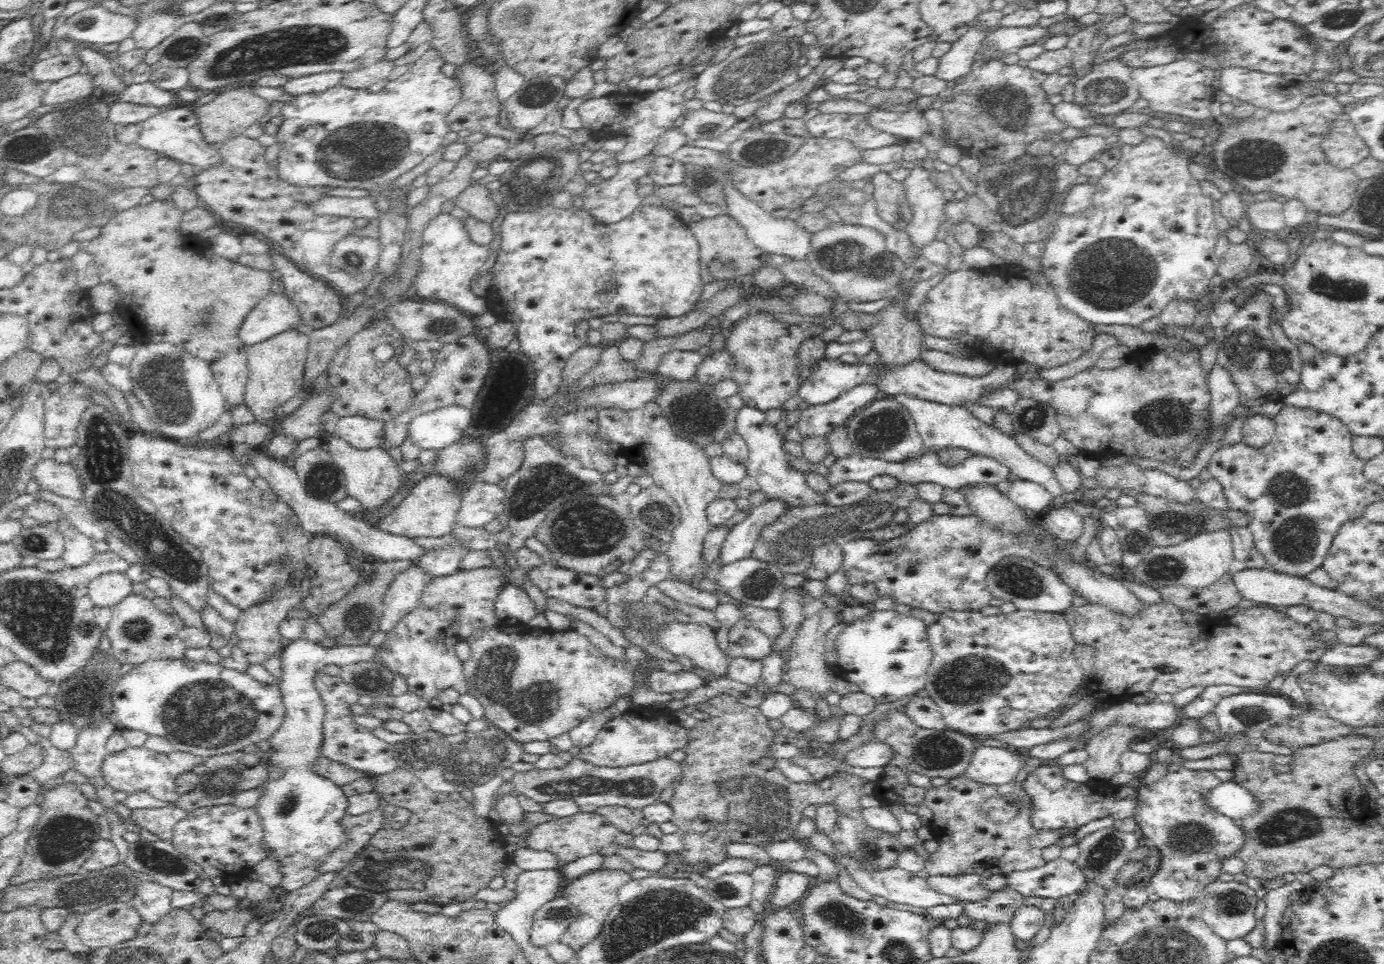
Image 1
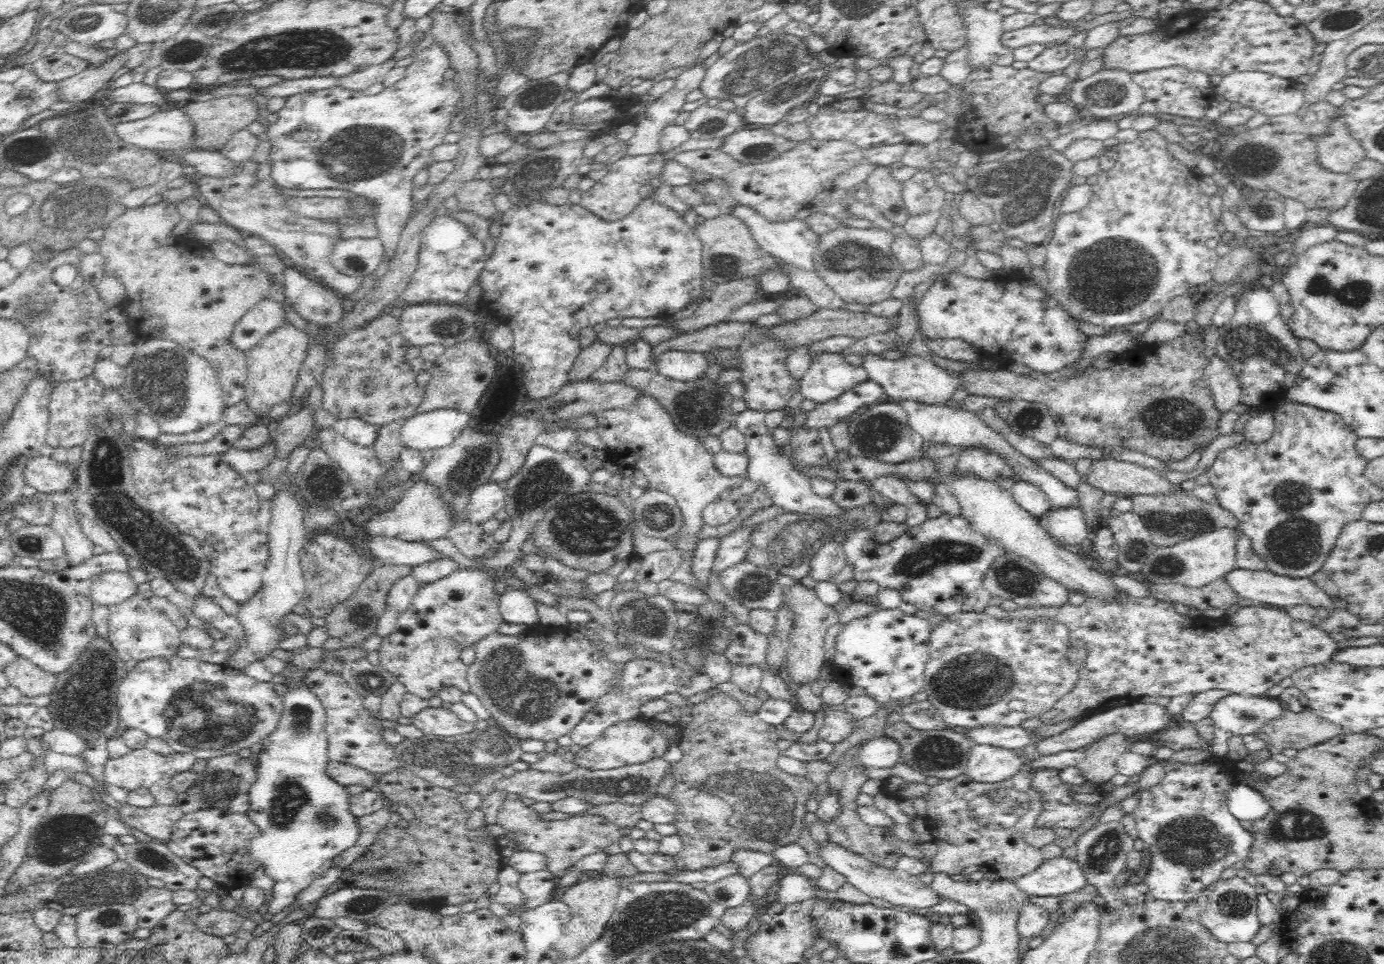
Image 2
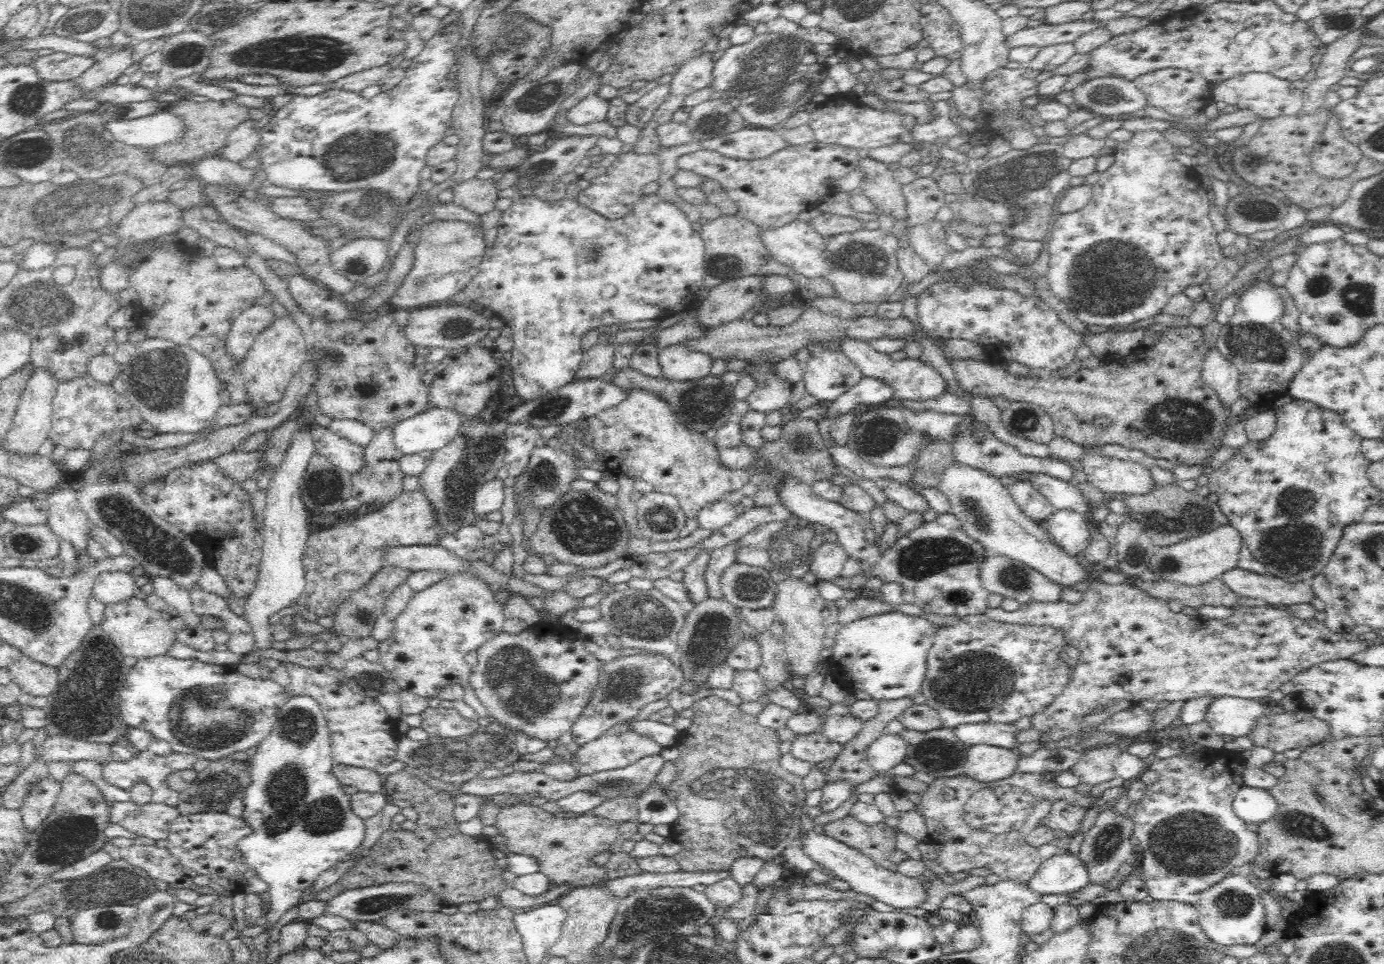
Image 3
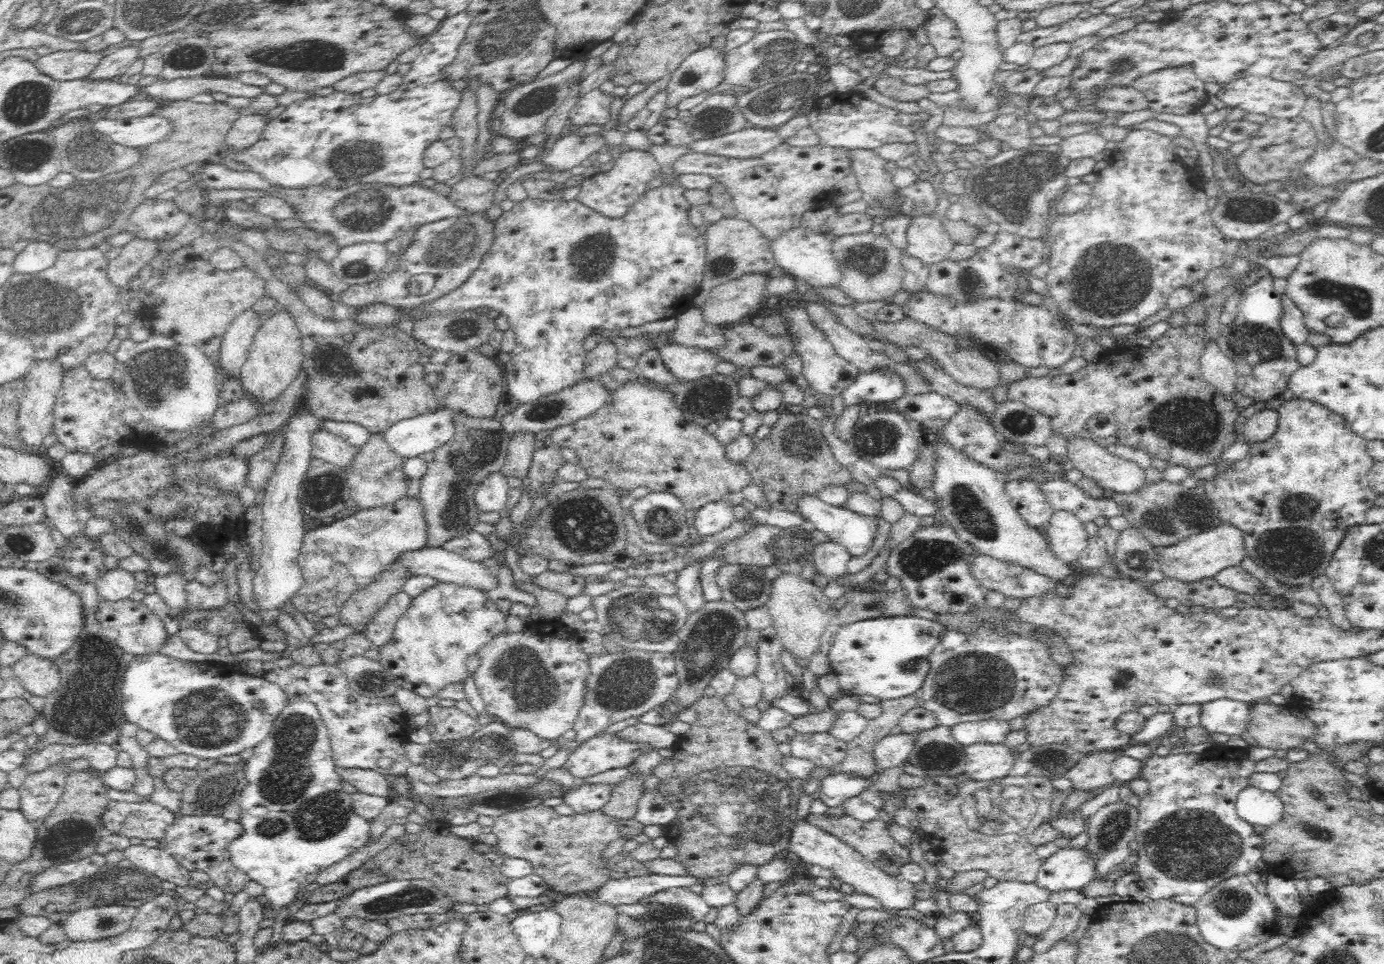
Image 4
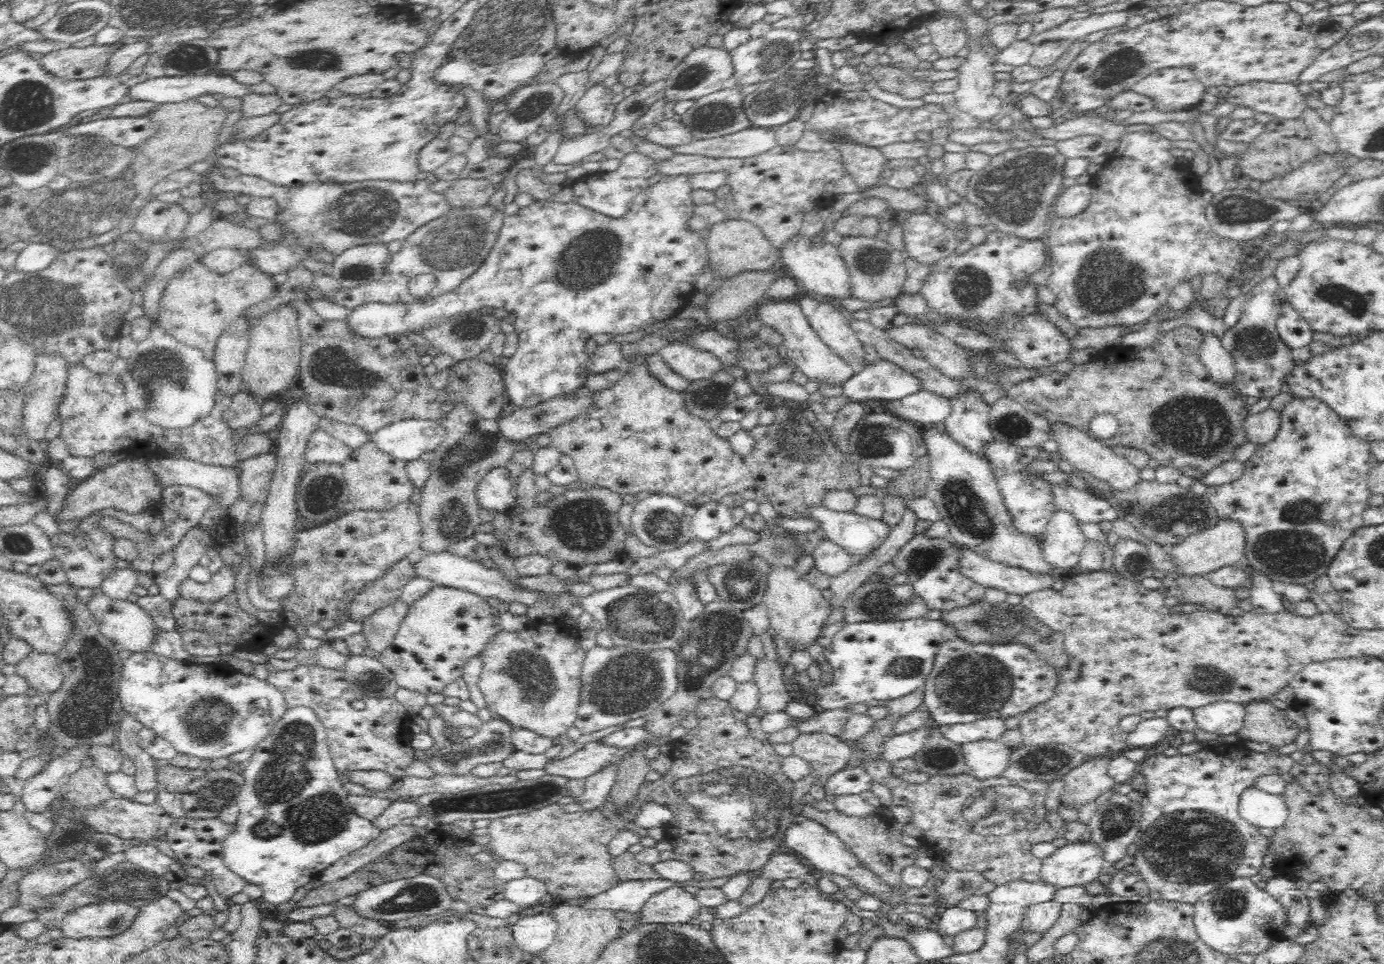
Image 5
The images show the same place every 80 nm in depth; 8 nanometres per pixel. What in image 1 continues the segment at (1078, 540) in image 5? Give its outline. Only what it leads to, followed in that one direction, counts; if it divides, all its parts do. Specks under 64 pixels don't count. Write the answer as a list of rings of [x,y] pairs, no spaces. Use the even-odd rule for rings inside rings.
[[[1056,507],[1040,520],[1053,538],[1066,543],[1074,543],[1083,534],[1084,518],[1070,507]]]

